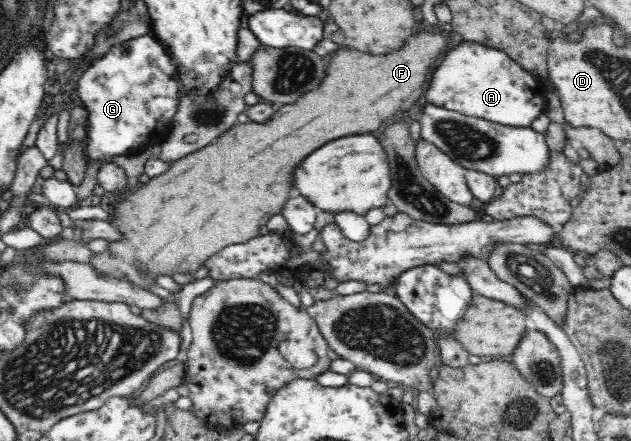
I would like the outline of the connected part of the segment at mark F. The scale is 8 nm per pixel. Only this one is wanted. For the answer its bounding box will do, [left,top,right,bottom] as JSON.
[89,28,459,287]

